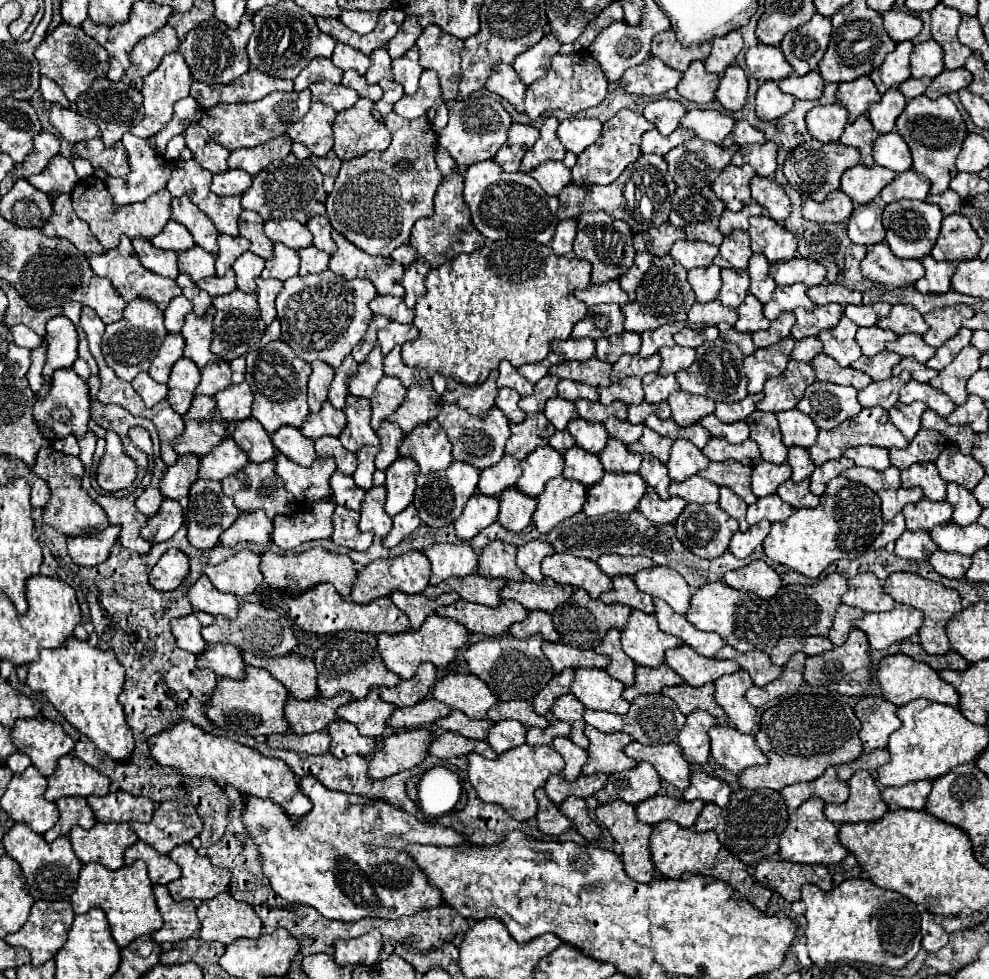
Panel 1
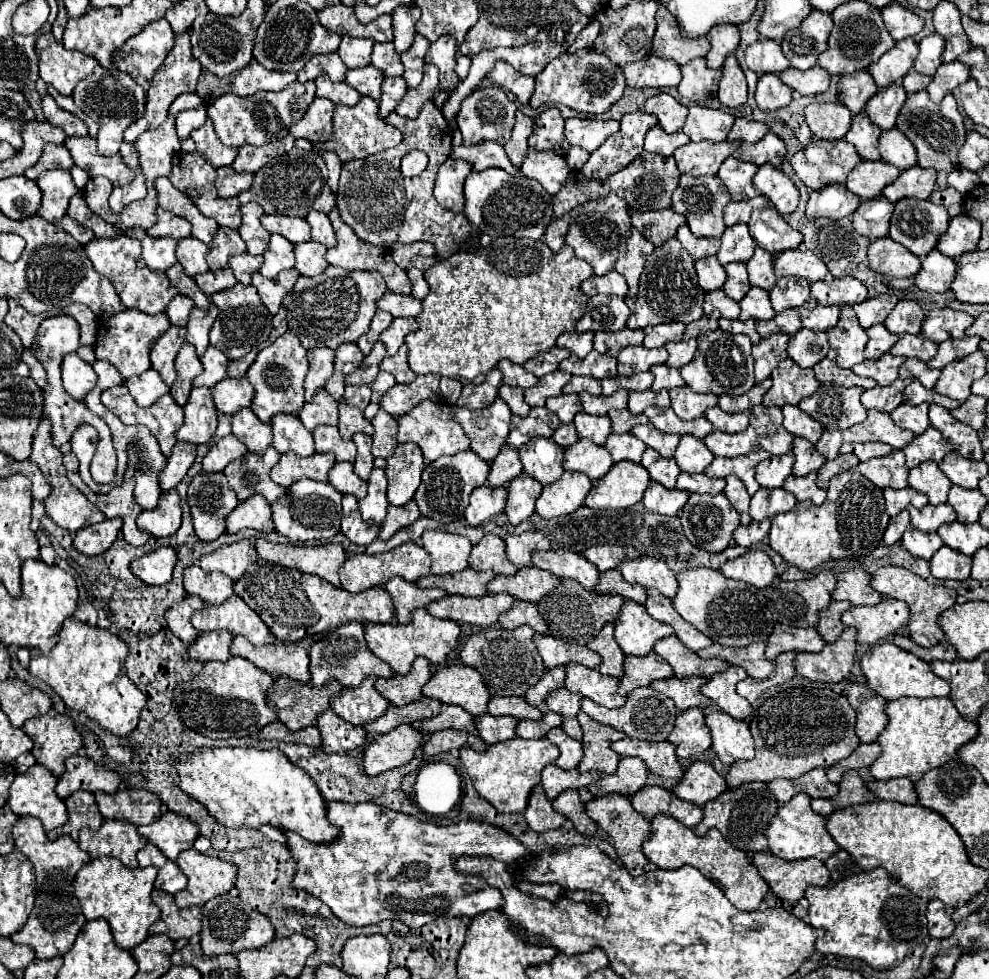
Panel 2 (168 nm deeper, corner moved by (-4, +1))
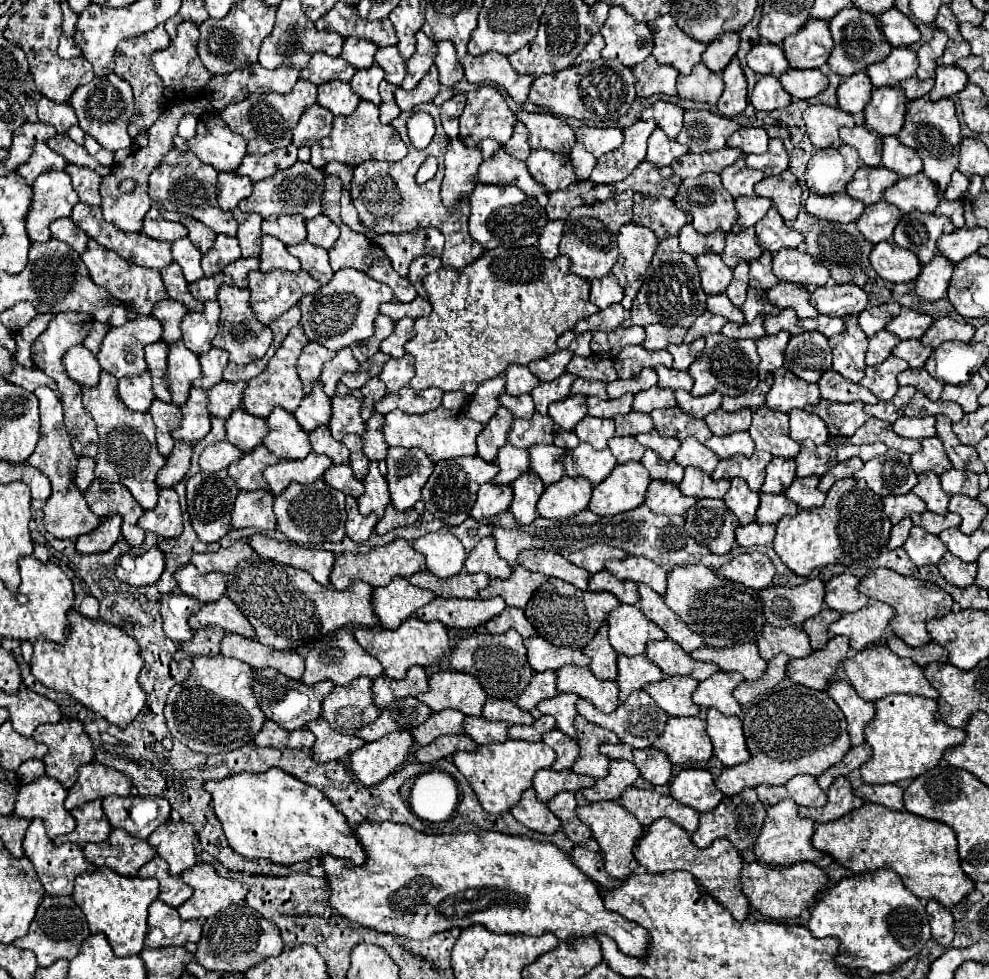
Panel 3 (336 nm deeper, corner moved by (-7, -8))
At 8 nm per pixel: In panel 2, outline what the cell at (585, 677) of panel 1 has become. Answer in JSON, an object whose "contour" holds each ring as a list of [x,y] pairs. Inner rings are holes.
{"contour":[[[568,663],[566,665],[566,679],[564,679],[564,687],[568,691],[578,691],[584,697],[592,699],[594,703],[614,709],[614,707],[622,707],[626,703],[626,697],[618,695],[618,679],[616,677],[608,677],[598,673],[596,669],[588,669],[580,663]]]}

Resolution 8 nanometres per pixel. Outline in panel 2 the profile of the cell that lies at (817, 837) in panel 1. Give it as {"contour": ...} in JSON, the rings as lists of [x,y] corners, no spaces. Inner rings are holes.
{"contour":[[[804,793],[794,795],[788,803],[778,807],[776,815],[770,819],[770,825],[766,829],[766,839],[768,839],[770,853],[784,861],[796,861],[796,859],[808,859],[808,857],[826,859],[840,849],[836,841],[830,837],[830,833],[826,831],[826,819],[812,811],[810,797]]]}

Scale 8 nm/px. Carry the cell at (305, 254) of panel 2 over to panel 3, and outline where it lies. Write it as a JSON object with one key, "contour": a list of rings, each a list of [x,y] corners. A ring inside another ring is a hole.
{"contour":[[[303,242],[297,246],[287,246],[287,250],[299,258],[301,268],[309,272],[309,276],[313,276],[315,280],[319,280],[321,284],[327,284],[333,278],[333,270],[329,266],[329,256],[325,248],[319,248],[311,242]]]}

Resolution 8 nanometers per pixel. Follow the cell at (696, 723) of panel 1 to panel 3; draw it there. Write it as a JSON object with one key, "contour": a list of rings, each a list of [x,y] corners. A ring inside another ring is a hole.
{"contour":[[[669,718],[665,724],[665,732],[659,736],[653,748],[665,752],[673,764],[707,762],[713,756],[713,744],[705,732],[705,720],[701,718]]]}

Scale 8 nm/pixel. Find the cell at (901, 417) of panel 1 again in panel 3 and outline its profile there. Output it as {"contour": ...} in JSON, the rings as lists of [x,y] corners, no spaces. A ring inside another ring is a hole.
{"contour":[[[903,416],[893,424],[893,432],[903,438],[915,438],[915,440],[935,436],[935,416],[925,416],[925,418]]]}

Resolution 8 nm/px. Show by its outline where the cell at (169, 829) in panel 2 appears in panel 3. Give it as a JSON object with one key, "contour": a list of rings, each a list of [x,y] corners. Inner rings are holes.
{"contour":[[[165,822],[147,838],[147,842],[157,848],[157,854],[169,864],[173,876],[195,866],[197,858],[193,840],[195,830],[187,822]]]}

